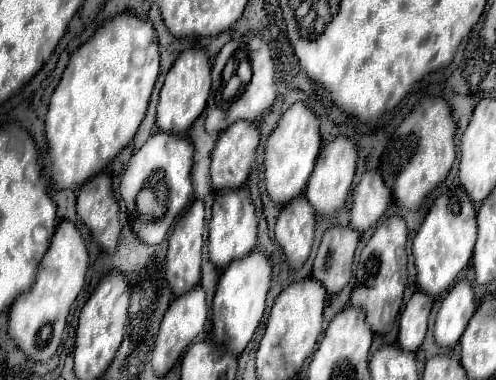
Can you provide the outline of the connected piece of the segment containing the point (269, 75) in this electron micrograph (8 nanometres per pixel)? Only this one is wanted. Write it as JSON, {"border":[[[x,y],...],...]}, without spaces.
{"border":[[[247,36],[247,50],[253,68],[253,78],[245,86],[241,98],[237,98],[231,108],[225,112],[221,130],[231,126],[237,120],[255,122],[263,116],[263,112],[275,102],[277,86],[275,86],[275,64],[271,60],[271,52],[267,44],[259,36]]]}

